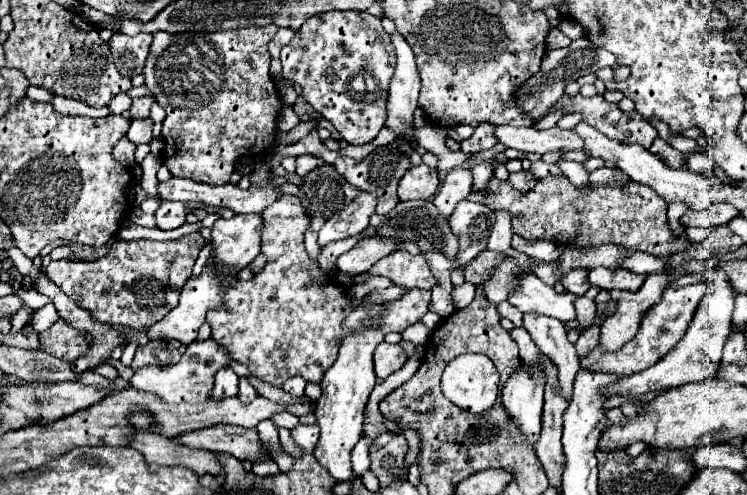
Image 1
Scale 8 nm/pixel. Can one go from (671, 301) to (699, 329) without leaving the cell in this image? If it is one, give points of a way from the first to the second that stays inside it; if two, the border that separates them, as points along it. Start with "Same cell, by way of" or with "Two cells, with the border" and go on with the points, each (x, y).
Two cells, with the border (675, 344), (675, 342), (679, 341), (679, 338), (683, 337), (683, 334), (686, 334), (687, 326), (690, 326), (705, 296)

